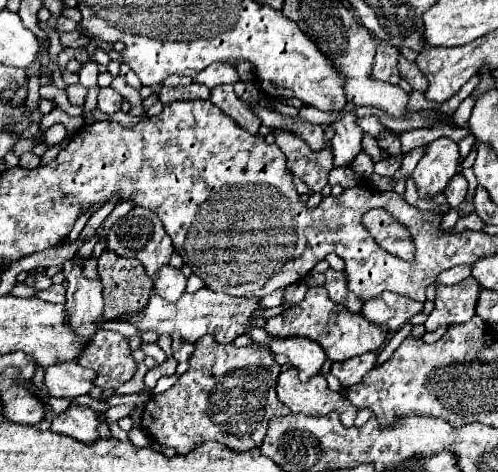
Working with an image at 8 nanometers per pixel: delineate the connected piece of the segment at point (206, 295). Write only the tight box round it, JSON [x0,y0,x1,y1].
[118,287,260,343]

